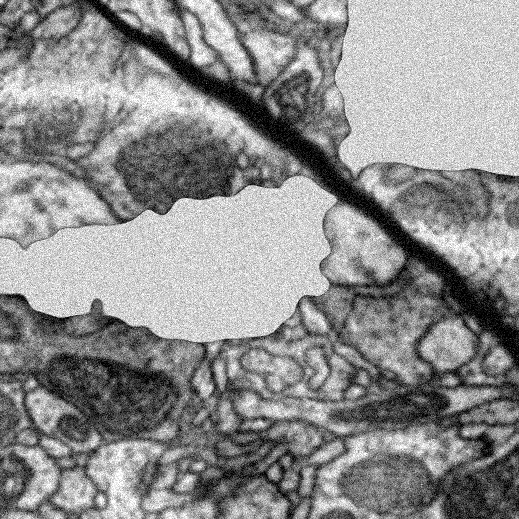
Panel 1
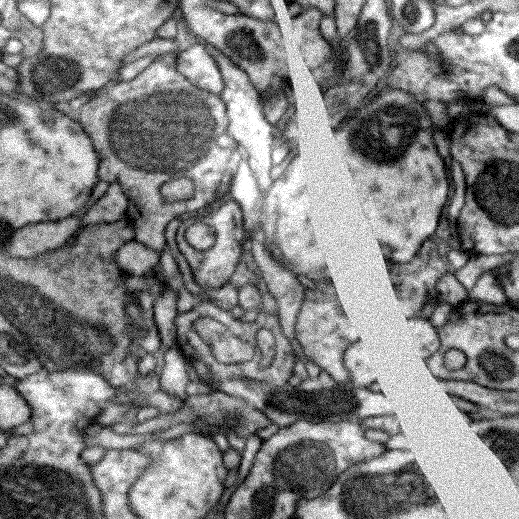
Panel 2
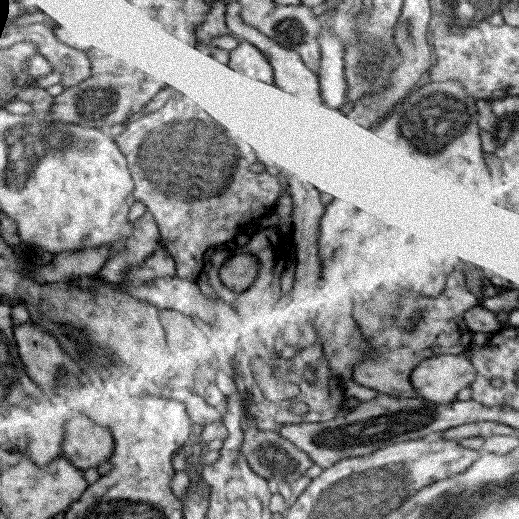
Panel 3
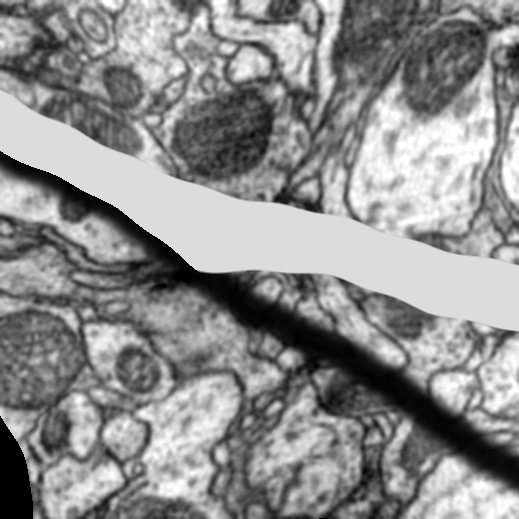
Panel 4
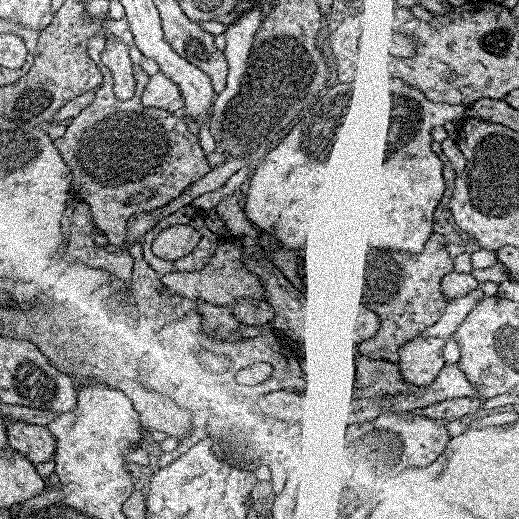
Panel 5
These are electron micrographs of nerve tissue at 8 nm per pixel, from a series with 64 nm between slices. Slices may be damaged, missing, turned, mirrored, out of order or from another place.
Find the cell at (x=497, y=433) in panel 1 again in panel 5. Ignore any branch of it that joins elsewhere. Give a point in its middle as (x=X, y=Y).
(x=494, y=420)

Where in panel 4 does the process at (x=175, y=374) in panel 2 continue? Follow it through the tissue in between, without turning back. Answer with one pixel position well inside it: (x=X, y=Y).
(x=317, y=462)

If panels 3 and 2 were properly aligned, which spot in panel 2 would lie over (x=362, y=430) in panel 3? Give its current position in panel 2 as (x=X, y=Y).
(x=308, y=400)

